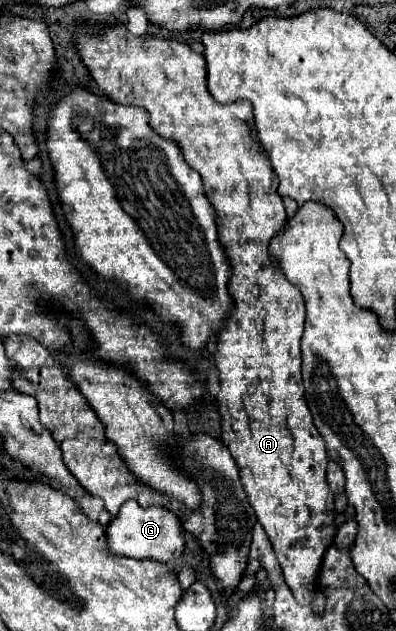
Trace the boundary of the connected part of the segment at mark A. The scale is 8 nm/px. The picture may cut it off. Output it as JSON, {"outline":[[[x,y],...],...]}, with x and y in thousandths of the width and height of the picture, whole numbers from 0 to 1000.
{"outline":[[[295,40],[295,43],[265,43],[260,55],[194,55],[194,78],[205,84],[205,94],[210,100],[225,106],[230,113],[230,122],[240,125],[245,138],[290,163],[301,166],[336,166],[336,170],[356,170],[366,176],[376,176],[376,198],[391,211],[412,214],[412,220],[432,220],[452,230],[457,236],[457,246],[462,252],[472,255],[477,265],[487,265],[508,284],[513,284],[513,303],[518,303],[518,312],[528,315],[528,322],[538,325],[543,331],[543,341],[548,341],[548,369],[553,369],[553,385],[563,388],[568,395],[568,404],[573,404],[573,414],[578,414],[578,423],[583,423],[583,439],[578,439],[578,448],[573,448],[573,458],[578,458],[578,468],[588,474],[588,490],[583,496],[573,499],[573,512],[568,518],[553,525],[548,531],[548,550],[543,550],[543,582],[553,588],[553,607],[558,607],[558,620],[548,623],[548,639],[553,639],[553,655],[558,655],[558,686],[563,686],[563,702],[573,705],[583,724],[593,727],[598,740],[604,740],[604,753],[609,753],[609,765],[624,778],[624,788],[629,788],[629,797],[634,803],[644,807],[644,816],[649,816],[649,826],[664,832],[669,845],[679,848],[684,861],[689,861],[689,870],[694,870],[694,880],[699,880],[699,889],[715,902],[715,911],[720,911],[720,921],[730,924],[745,949],[755,956],[775,956],[801,975],[816,975],[821,968],[821,943],[806,943],[806,937],[795,937],[795,911],[806,911],[806,892],[816,892],[816,873],[826,873],[826,864],[841,861],[846,854],[846,784],[836,781],[826,762],[821,762],[821,743],[826,743],[826,715],[821,715],[821,702],[816,702],[816,693],[806,689],[806,683],[795,680],[790,674],[790,661],[780,655],[780,645],[770,639],[770,616],[765,616],[765,607],[760,607],[760,556],[755,556],[755,540],[760,540],[760,531],[765,531],[765,512],[770,512],[770,480],[765,480],[765,468],[755,458],[745,458],[745,452],[735,452],[715,429],[689,417],[684,404],[679,404],[679,385],[689,379],[694,369],[715,366],[720,357],[725,357],[725,341],[720,341],[720,328],[715,328],[715,319],[710,312],[694,306],[699,300],[699,284],[694,284],[694,271],[684,271],[684,258],[674,258],[674,246],[664,246],[664,233],[654,233],[654,220],[644,214],[644,192],[639,192],[639,176],[634,176],[634,163],[624,160],[593,160],[593,163],[578,163],[578,166],[558,166],[548,163],[543,157],[533,157],[533,147],[523,144],[523,100],[518,94],[492,84],[477,71],[467,68],[442,68],[437,62],[396,62],[396,59],[381,59],[381,55],[366,55],[366,59],[341,59],[321,49],[316,40]]]}

